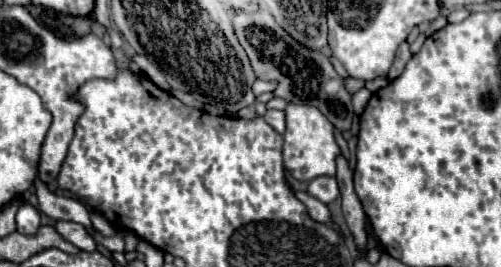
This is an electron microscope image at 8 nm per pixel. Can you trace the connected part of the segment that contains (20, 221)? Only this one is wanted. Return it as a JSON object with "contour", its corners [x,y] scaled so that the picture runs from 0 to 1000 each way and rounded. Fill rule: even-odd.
{"contour":[[[42,764],[34,794],[34,869],[42,876],[70,876],[82,846],[82,801],[62,764]]]}

